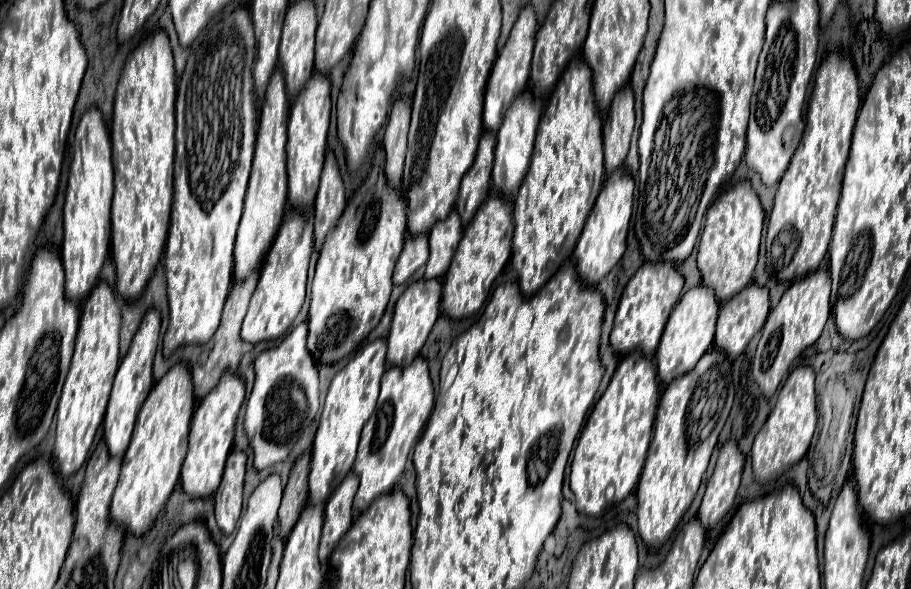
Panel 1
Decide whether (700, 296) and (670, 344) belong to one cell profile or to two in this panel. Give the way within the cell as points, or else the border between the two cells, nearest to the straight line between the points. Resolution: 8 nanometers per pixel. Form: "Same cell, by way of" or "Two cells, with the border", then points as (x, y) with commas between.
Same cell, by way of (685, 326), (671, 344)

